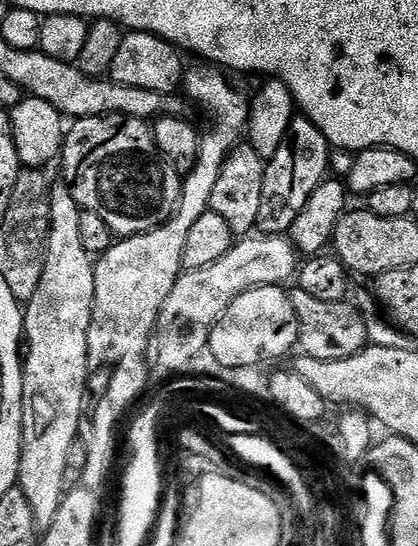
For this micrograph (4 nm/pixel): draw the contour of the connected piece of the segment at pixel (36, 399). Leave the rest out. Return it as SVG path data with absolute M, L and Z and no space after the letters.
M58 181L51 186L50 232L48 249L44 261L44 277L40 286L24 307L24 362L22 364L22 456L18 470L17 486L22 488L28 505L36 517L39 528L52 525L62 504L62 496L67 490L64 485L64 464L68 462L68 449L79 442L78 426L82 423L82 406L86 403L86 374L92 370L88 329L94 316L96 297L95 260L84 249L80 238L80 213L76 197L72 197L65 182Z

